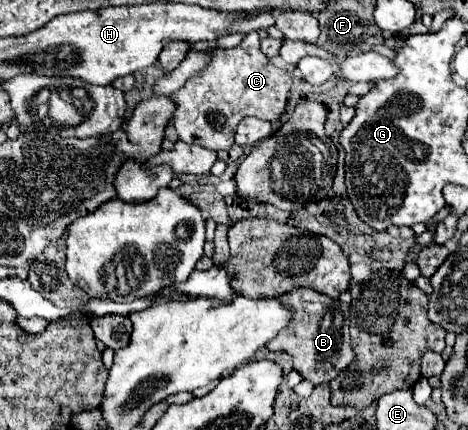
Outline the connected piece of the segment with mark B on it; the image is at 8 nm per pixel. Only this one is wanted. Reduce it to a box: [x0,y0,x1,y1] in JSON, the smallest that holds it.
[267,288,353,384]

